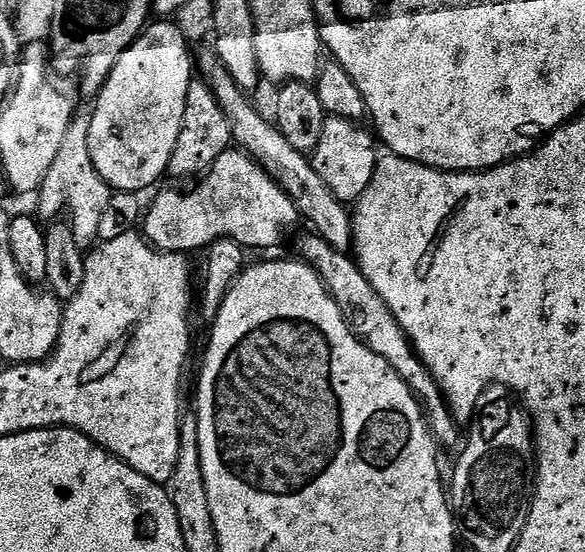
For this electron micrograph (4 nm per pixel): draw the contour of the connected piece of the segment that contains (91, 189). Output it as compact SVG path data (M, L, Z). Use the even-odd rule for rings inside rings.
M79 109L71 118L70 127L64 136L64 144L60 144L60 152L56 152L56 160L52 160L52 168L46 173L37 195L38 210L44 217L50 218L49 220L62 216L65 210L70 213L68 225L76 236L76 244L83 248L95 245L100 218L112 195L110 186L92 164L92 152L88 148L91 124L92 113L89 109Z

